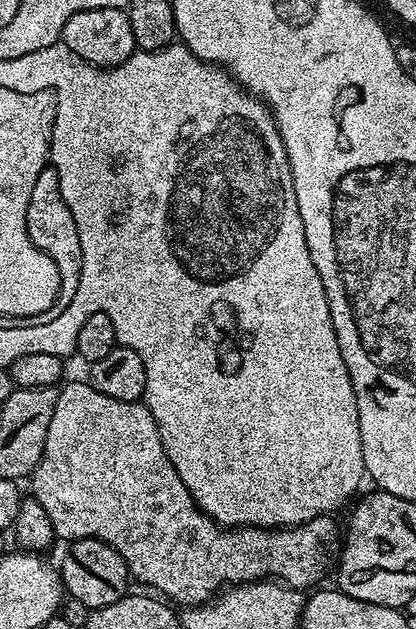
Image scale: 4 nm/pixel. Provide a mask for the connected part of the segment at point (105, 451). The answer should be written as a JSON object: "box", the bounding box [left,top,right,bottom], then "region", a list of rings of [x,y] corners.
{"box":[28,379,344,607],"region":[[[86,379],[68,381],[58,389],[52,423],[48,423],[48,439],[44,439],[44,455],[28,481],[29,492],[44,507],[48,519],[52,519],[55,538],[63,537],[63,542],[69,543],[95,537],[108,543],[124,559],[126,570],[137,584],[139,581],[159,589],[154,591],[178,607],[203,606],[223,587],[263,579],[310,591],[335,572],[342,556],[344,529],[333,521],[333,516],[308,519],[303,524],[280,529],[219,525],[195,503],[180,475],[176,475],[176,467],[172,467],[164,451],[156,419],[152,419],[145,403],[112,399],[96,391]]]}

